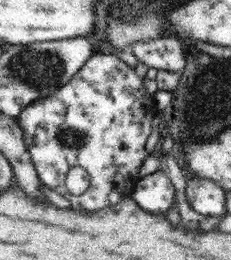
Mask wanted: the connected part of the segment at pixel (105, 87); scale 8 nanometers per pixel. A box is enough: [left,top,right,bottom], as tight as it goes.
[18,53,156,211]

